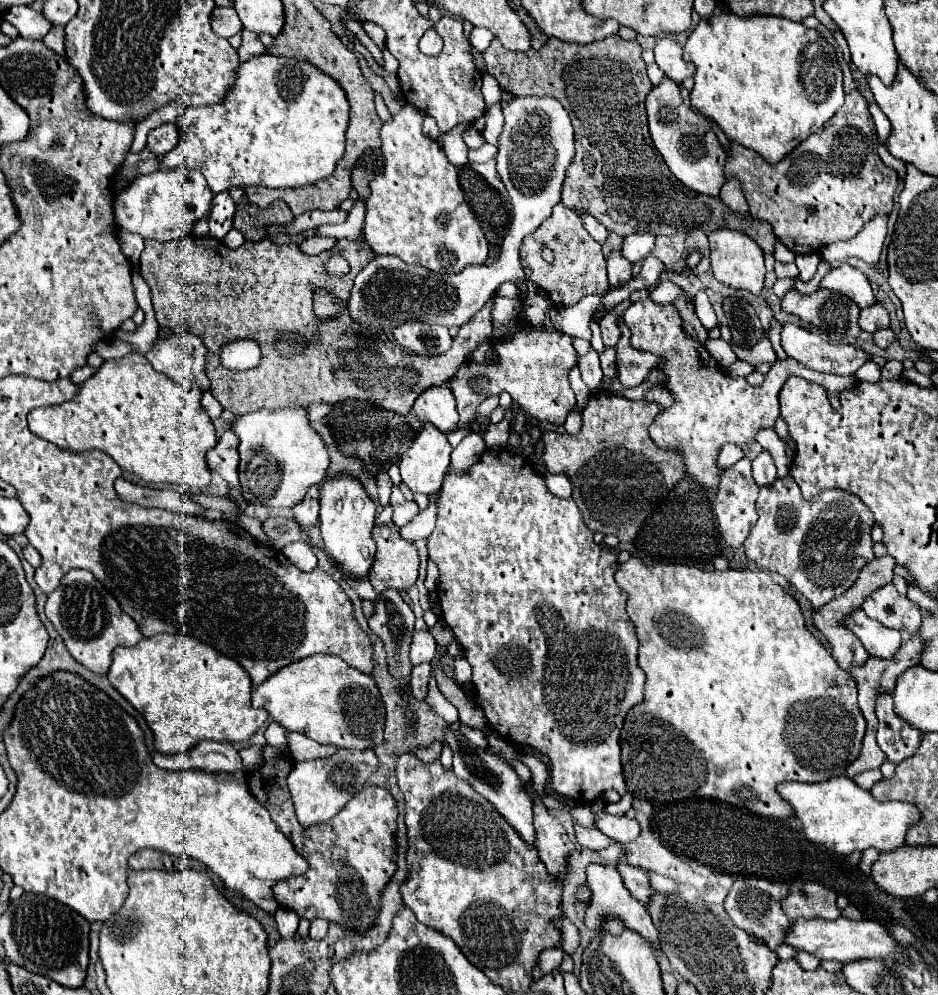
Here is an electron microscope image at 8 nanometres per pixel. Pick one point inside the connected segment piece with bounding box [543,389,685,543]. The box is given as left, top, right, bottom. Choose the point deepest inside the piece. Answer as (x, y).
(625, 475)

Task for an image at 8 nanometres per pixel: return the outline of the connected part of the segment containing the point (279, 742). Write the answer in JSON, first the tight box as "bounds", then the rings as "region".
{"bounds":[265,721,287,747],"region":[[[271,721],[267,731],[265,731],[265,739],[273,747],[285,747],[287,745],[287,731],[285,731],[285,727],[281,723]]]}

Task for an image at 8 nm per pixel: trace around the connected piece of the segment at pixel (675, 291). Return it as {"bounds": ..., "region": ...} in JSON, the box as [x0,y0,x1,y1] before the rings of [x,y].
{"bounds":[651,281,689,305],"region":[[[663,281],[663,283],[659,283],[657,289],[651,293],[651,299],[657,301],[657,303],[663,303],[663,305],[665,305],[665,303],[673,303],[673,301],[679,299],[679,297],[683,297],[683,299],[689,301],[689,297],[685,297],[683,291],[681,291],[677,285],[673,285],[671,281]]]}

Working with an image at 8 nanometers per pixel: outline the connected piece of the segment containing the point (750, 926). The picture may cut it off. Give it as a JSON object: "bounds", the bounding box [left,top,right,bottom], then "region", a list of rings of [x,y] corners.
{"bounds":[725,877,791,949],"region":[[[741,877],[735,881],[725,899],[725,911],[739,929],[747,931],[755,939],[763,939],[773,949],[777,949],[785,943],[785,929],[789,929],[791,925],[787,915],[781,911],[781,901],[785,899],[785,895],[787,887],[783,883],[771,883],[757,877]]]}

